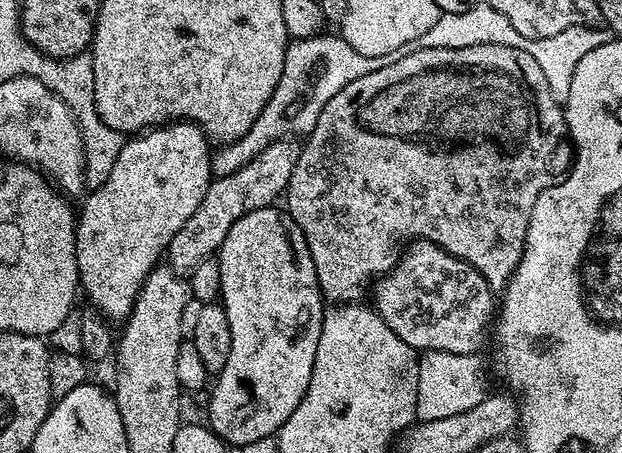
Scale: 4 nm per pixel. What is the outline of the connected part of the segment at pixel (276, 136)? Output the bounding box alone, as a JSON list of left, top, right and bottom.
[212,33,390,178]

